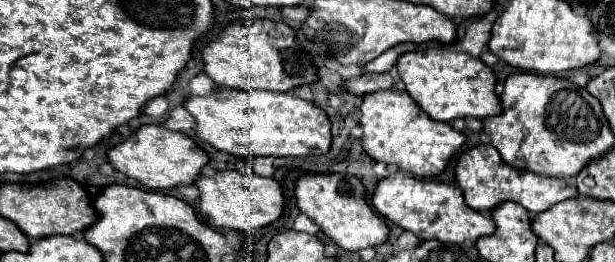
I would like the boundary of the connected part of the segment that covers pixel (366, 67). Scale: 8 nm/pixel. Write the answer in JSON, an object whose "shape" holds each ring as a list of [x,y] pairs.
{"shape":[[[412,42],[397,44],[397,46],[389,48],[387,52],[383,52],[379,58],[375,58],[375,60],[371,60],[371,62],[363,64],[361,72],[363,72],[363,74],[365,74],[365,72],[389,72],[389,70],[395,66],[395,62],[397,62],[397,58],[399,58],[401,54],[415,51],[417,49],[418,45],[413,44]]]}

